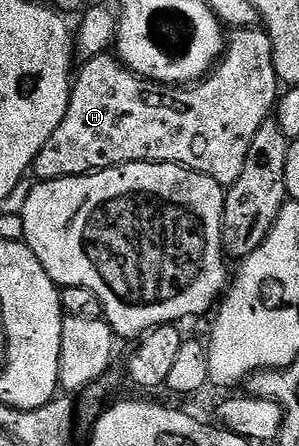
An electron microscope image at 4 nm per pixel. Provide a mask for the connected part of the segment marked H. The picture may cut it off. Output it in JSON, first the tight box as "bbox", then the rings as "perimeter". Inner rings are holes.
{"bbox":[32,27,280,187],"perimeter":[[[262,27],[230,29],[218,64],[189,87],[148,81],[137,73],[131,73],[120,64],[117,56],[109,52],[81,62],[80,68],[82,70],[79,73],[77,70],[73,78],[68,111],[60,127],[52,131],[52,139],[44,143],[40,155],[36,155],[34,160],[32,173],[38,181],[83,177],[86,173],[97,173],[99,169],[124,163],[159,161],[165,165],[182,165],[216,179],[220,186],[228,187],[240,179],[244,159],[248,159],[248,147],[252,147],[252,139],[256,131],[260,131],[260,123],[275,112],[280,100],[280,82],[272,63],[272,43]]]}

